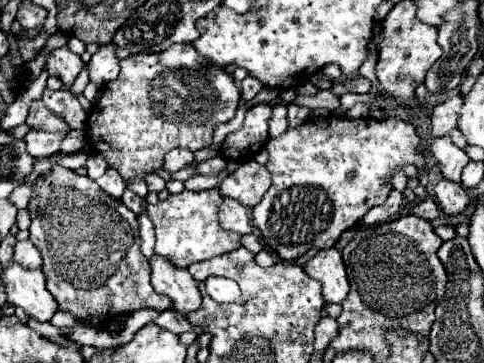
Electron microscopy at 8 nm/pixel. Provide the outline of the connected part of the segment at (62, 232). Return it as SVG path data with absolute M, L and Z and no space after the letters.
M59 164L41 174L41 178L37 178L33 194L35 196L27 206L31 214L29 238L43 256L41 270L47 278L47 290L57 300L59 310L73 312L79 322L103 330L107 328L109 318L131 314L139 308L155 308L161 312L171 308L171 300L163 294L157 294L151 286L151 266L139 250L141 240L137 216L127 210L119 200L107 196L91 178L79 176L77 172Z

